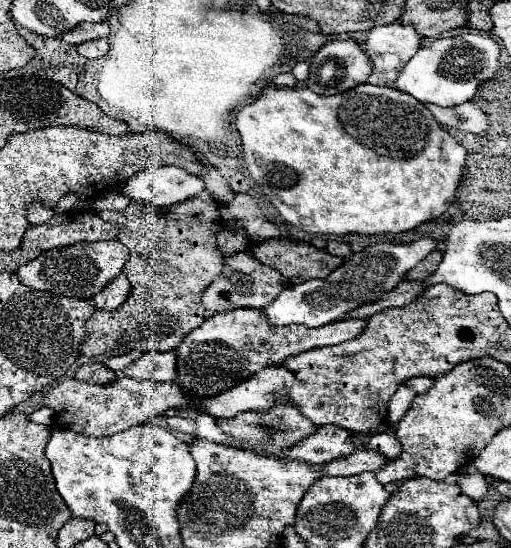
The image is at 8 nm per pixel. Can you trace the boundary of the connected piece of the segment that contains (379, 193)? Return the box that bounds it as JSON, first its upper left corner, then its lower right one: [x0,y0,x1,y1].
[236,84,466,236]

